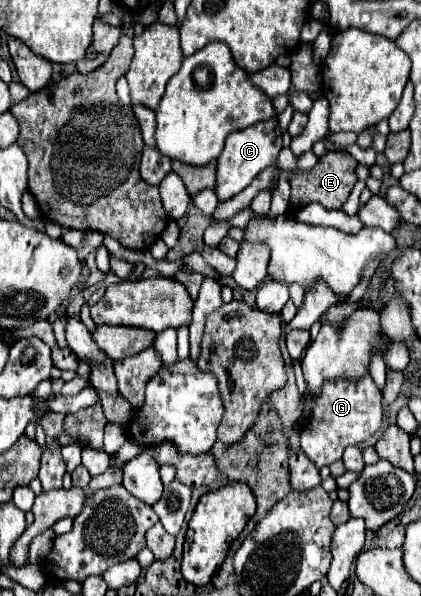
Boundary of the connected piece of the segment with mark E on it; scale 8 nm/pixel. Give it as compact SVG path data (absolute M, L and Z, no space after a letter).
M325 152L321 160L311 168L311 172L299 172L299 176L291 176L291 204L289 214L295 214L297 208L307 206L309 202L319 202L327 210L341 210L343 202L349 198L355 182L357 182L357 160L345 152Z

